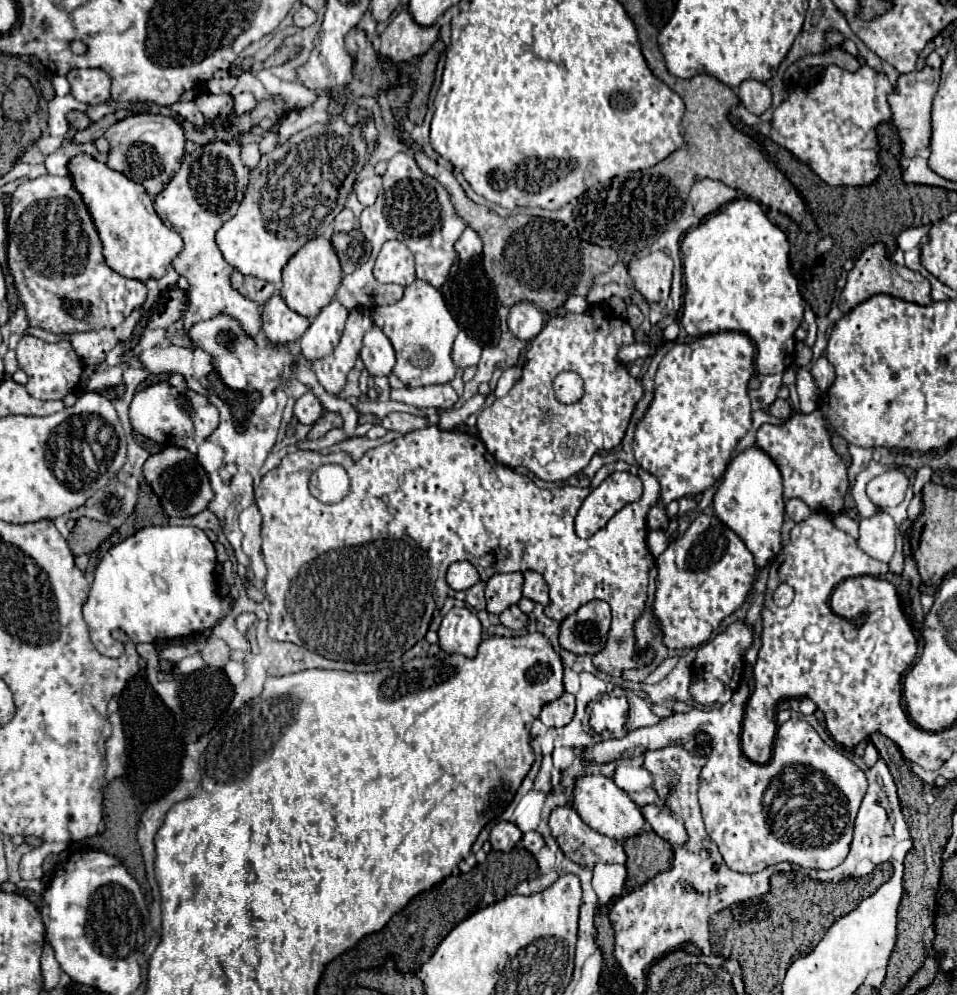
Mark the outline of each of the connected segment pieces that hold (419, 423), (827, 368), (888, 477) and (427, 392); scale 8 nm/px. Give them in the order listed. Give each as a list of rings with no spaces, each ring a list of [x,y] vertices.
[[[403,412],[387,414],[379,424],[387,430],[395,430],[401,434],[409,434],[413,430],[421,430],[421,428],[431,426],[425,416],[413,416],[413,414],[403,414]]]
[[[821,356],[821,358],[813,364],[811,376],[813,376],[813,380],[815,380],[815,384],[817,384],[817,388],[819,388],[821,392],[825,392],[825,390],[835,382],[835,370],[833,370],[833,366],[827,362],[825,356]]]
[[[889,470],[867,484],[867,496],[875,506],[889,508],[903,502],[907,488],[909,488],[907,476],[899,470]]]
[[[439,384],[439,386],[391,390],[391,398],[411,404],[411,406],[417,406],[417,408],[449,410],[457,402],[457,392],[451,388],[451,384]]]

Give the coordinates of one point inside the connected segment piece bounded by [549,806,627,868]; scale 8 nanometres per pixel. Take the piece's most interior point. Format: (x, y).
(579, 843)

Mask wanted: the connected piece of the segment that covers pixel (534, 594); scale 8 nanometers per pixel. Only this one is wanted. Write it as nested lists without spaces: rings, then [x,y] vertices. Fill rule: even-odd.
[[[525,572],[525,584],[523,584],[523,596],[531,598],[537,604],[549,606],[549,590],[547,590],[547,582],[543,580],[541,574],[537,572]]]

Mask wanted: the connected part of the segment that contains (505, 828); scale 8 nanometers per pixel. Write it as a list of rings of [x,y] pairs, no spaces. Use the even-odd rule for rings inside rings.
[[[499,822],[493,826],[491,830],[491,846],[493,850],[501,850],[501,852],[509,852],[519,840],[521,840],[523,832],[517,828],[517,824],[513,822]]]

